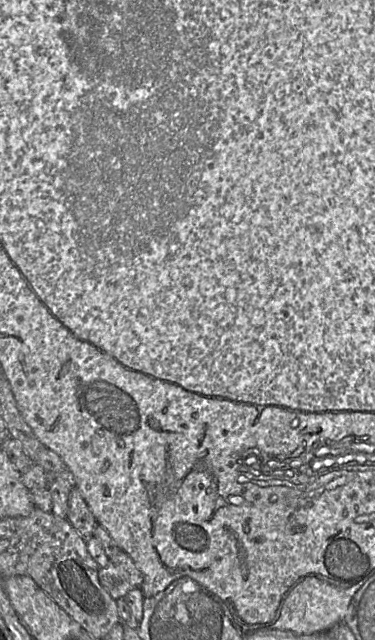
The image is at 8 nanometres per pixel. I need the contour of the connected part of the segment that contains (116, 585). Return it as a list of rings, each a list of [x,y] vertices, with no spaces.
[[[123,550],[109,558],[108,564],[99,569],[100,584],[117,600],[135,588],[140,588],[143,582],[141,571],[135,566],[132,558]]]

